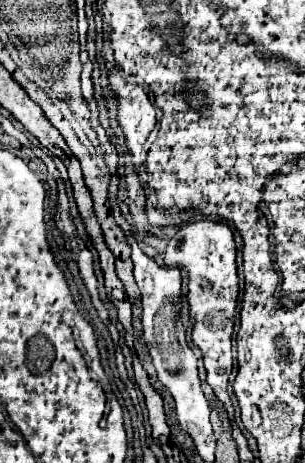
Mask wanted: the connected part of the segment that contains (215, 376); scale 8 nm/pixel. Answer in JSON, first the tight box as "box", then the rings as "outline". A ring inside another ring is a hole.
{"box":[165,220,239,418],"outline":[[[199,220],[181,226],[181,230],[171,238],[165,264],[167,266],[183,266],[189,272],[189,318],[193,324],[191,340],[203,352],[203,362],[207,370],[207,382],[215,390],[215,396],[227,406],[229,416],[233,418],[231,398],[227,394],[229,374],[233,370],[231,358],[231,334],[237,310],[237,296],[239,296],[239,276],[237,276],[237,248],[233,230],[225,222],[213,220]]]}

